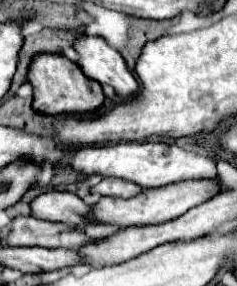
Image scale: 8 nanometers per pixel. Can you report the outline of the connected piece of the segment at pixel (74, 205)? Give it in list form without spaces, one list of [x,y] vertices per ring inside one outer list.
[[[49,190],[45,194],[39,194],[31,202],[33,216],[49,222],[63,222],[75,228],[85,228],[87,222],[87,212],[89,206],[71,192],[59,192],[59,190]]]

